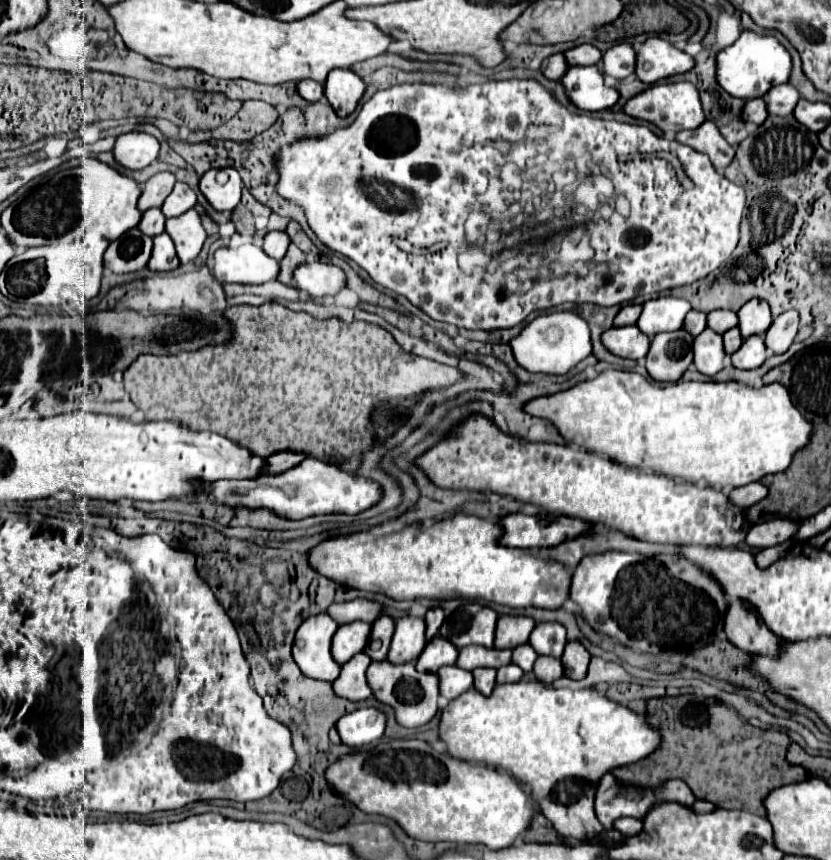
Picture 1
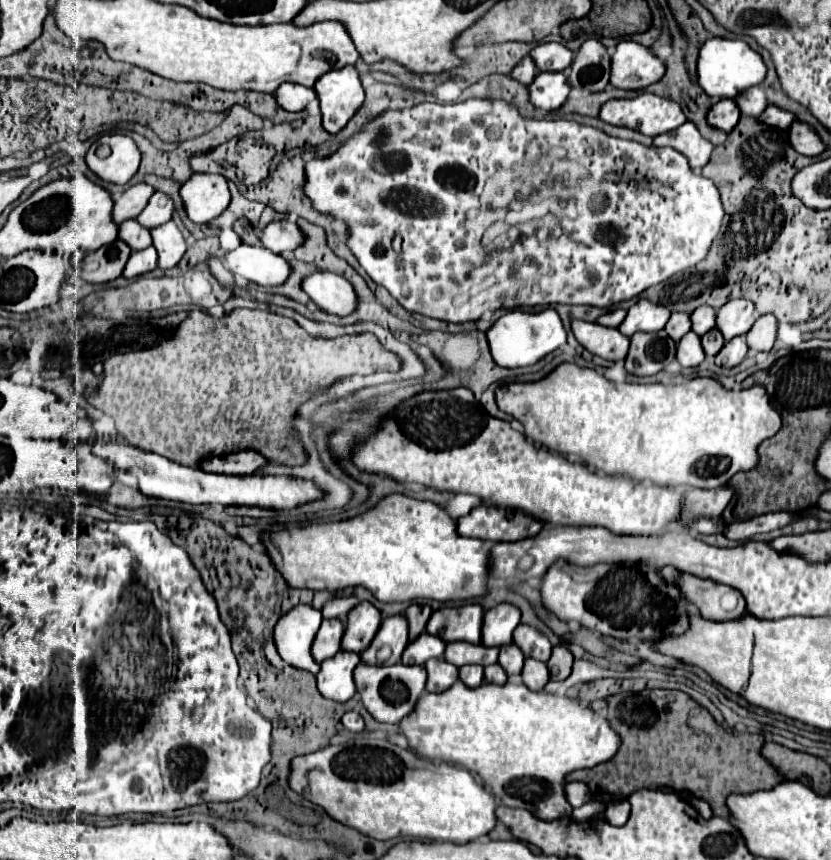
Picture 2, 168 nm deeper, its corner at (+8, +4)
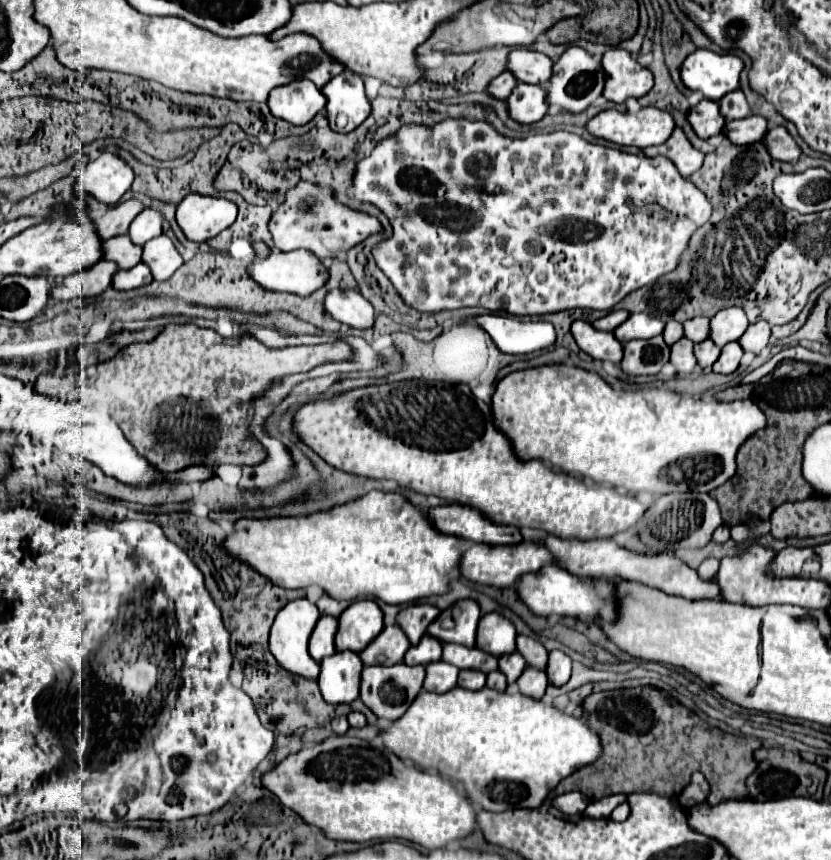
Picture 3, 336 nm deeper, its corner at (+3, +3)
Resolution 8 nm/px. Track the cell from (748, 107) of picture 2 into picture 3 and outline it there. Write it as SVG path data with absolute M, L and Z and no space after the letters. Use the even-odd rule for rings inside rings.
M740 90L724 94L724 98L720 98L718 106L720 106L720 112L724 114L724 120L740 120L750 114L748 102Z

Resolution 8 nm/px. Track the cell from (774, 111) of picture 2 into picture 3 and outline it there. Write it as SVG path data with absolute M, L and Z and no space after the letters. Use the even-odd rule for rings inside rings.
M748 116L744 120L732 120L724 124L722 134L736 146L748 146L758 142L768 130L768 122L762 116Z

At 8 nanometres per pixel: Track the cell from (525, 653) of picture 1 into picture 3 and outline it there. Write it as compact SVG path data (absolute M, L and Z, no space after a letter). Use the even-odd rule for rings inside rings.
M518 652L500 656L500 658L498 658L498 664L500 664L500 672L506 676L508 684L516 682L518 676L520 676L520 674L524 672L524 668L526 668L526 662L524 662L524 658L522 658Z

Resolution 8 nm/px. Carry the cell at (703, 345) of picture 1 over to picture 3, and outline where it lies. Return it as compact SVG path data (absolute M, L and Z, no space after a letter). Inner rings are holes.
M680 338L680 342L676 342L676 344L670 346L670 362L676 368L676 374L688 376L694 370L696 358L694 358L692 348L694 348L694 344L688 342L686 338Z

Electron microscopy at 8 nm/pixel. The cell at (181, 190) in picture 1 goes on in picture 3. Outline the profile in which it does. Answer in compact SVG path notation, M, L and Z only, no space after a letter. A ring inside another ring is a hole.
M152 208L142 210L132 220L132 226L130 226L130 232L128 232L132 242L138 244L138 246L144 246L148 240L152 240L160 234L162 234L162 214L152 210Z

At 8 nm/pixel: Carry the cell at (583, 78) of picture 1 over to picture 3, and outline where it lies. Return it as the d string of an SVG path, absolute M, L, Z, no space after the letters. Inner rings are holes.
M518 84L516 90L506 98L508 114L518 124L534 124L544 118L548 104L546 104L546 92L540 86L532 84Z

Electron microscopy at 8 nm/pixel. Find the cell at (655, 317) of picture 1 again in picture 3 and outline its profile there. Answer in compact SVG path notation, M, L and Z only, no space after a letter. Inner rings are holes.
M640 312L640 314L630 314L630 318L614 330L614 336L624 344L630 340L638 340L638 338L648 340L656 334L662 334L662 330L664 330L662 320Z

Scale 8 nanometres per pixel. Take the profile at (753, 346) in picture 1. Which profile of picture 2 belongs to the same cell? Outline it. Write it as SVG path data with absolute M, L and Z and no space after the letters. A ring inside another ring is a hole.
M739 335L723 345L723 349L717 353L715 361L717 361L717 365L723 365L723 367L735 367L745 359L747 351L749 351L749 347L745 341L745 335Z

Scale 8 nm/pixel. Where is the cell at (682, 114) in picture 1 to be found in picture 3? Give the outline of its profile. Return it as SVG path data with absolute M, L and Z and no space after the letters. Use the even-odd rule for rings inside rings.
M642 108L636 114L609 109L594 116L586 124L586 130L596 138L602 138L602 140L608 140L608 142L611 141L614 144L620 144L620 146L636 146L636 148L644 150L646 146L652 146L652 144L656 146L656 144L666 142L666 138L670 138L670 134L674 130L674 120L668 112L658 110L658 108ZM608 118L610 118L610 122L608 122ZM628 130L630 130L630 134L624 134Z

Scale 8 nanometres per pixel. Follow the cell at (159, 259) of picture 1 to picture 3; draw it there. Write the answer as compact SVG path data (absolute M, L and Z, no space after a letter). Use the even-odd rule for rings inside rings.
M142 262L130 270L118 270L112 278L112 288L114 290L134 290L140 286L146 286L148 282L152 282L152 274L148 270L148 266L144 266Z

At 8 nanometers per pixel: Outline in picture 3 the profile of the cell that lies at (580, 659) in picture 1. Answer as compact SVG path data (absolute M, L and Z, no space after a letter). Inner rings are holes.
M552 650L548 654L548 666L546 666L546 674L548 674L548 682L554 686L564 686L570 680L570 670L572 670L572 660L560 652L560 650Z

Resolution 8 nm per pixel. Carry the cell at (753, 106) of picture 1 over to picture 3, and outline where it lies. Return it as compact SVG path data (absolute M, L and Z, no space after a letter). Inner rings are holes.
M700 100L696 106L692 106L688 112L688 122L696 136L700 136L702 140L720 134L724 126L724 118L720 116L718 104L712 100Z

